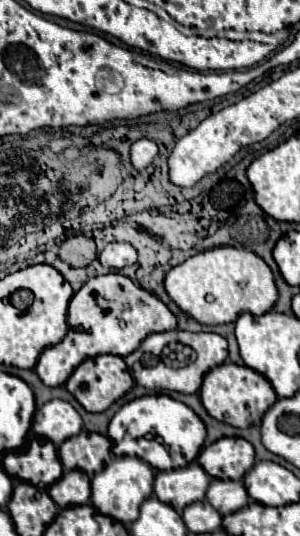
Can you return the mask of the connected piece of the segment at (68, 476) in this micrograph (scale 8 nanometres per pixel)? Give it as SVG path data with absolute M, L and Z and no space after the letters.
M68 470L60 482L54 482L48 490L50 498L60 506L88 504L90 500L90 478L80 470Z

